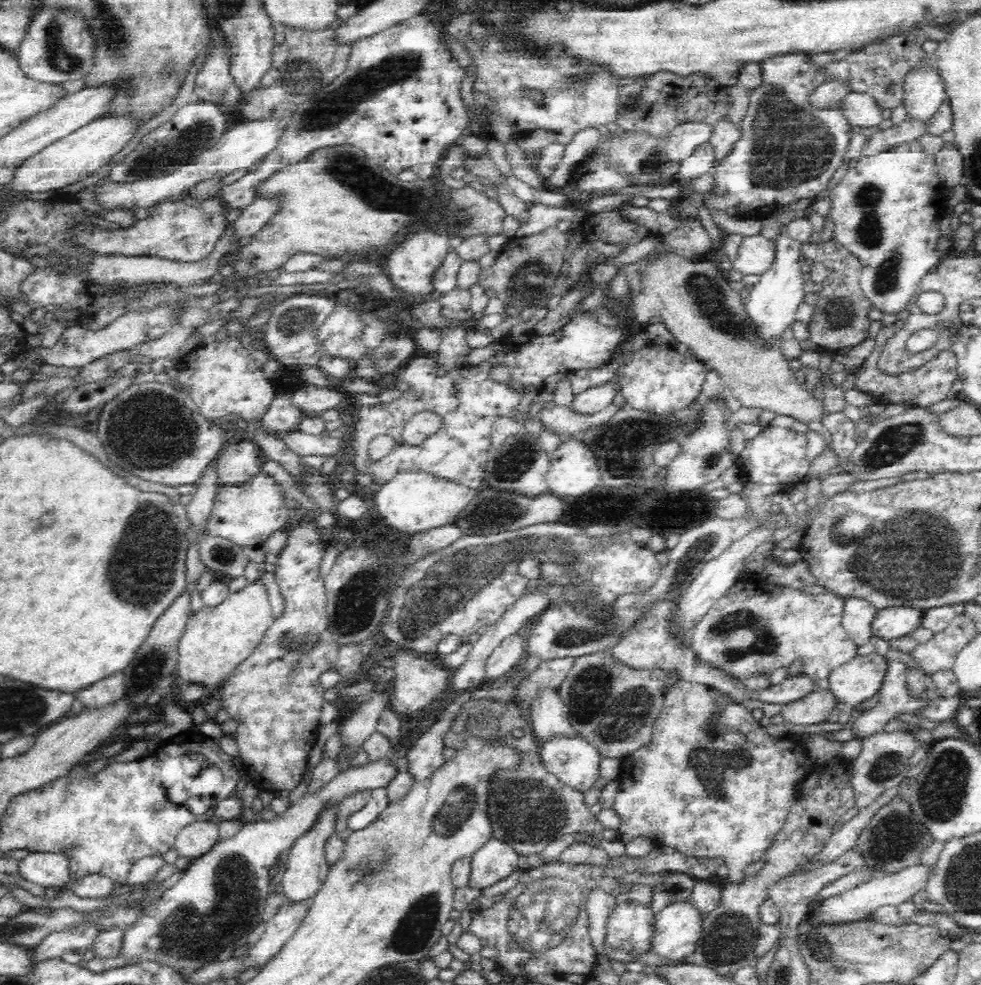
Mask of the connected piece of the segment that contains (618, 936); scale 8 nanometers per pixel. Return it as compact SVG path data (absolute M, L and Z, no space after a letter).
M634 901L622 903L616 907L608 921L606 948L614 960L629 963L639 958L641 954L653 951L652 939L655 935L655 913Z

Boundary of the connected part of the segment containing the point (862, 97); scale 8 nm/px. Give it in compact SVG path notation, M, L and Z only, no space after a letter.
M854 91L854 94L846 97L840 105L843 106L844 114L851 126L876 132L884 120L884 108L866 94Z

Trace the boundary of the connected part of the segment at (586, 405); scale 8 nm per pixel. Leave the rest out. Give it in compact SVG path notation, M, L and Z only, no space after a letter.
M612 382L600 384L600 386L588 386L573 395L573 400L568 410L578 415L591 415L604 408L613 400L614 384Z

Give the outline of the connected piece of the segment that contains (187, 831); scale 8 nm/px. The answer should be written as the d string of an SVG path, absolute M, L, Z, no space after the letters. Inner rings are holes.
M216 816L188 824L177 836L176 849L181 856L192 859L208 852L220 840L220 825Z

